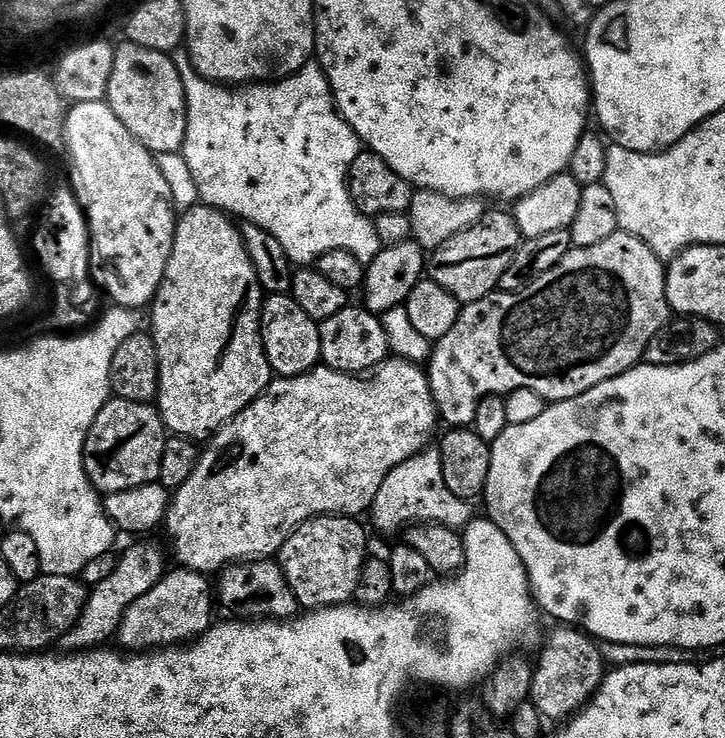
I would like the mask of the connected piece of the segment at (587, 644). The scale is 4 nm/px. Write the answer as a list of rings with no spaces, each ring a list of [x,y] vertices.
[[[556,626],[548,636],[544,653],[534,664],[530,703],[545,721],[567,722],[591,702],[600,685],[604,683],[606,667],[601,645],[587,632],[575,626]]]

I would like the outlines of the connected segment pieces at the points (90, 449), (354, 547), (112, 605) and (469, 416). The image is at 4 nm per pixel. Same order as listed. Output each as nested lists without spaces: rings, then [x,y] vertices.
[[[109,399],[84,443],[84,469],[88,481],[101,494],[134,490],[143,484],[157,483],[165,443],[164,419],[152,404]]]
[[[316,516],[284,544],[278,563],[301,609],[337,608],[355,597],[364,564],[370,558],[368,536],[360,523],[350,516]]]
[[[132,544],[124,553],[119,553],[114,574],[106,578],[106,582],[95,585],[89,591],[88,601],[84,603],[78,622],[68,631],[66,644],[72,650],[96,650],[108,639],[115,637],[120,630],[122,618],[126,618],[126,610],[142,598],[142,594],[154,590],[154,586],[166,574],[164,556],[152,544]]]
[[[618,230],[613,236],[606,238],[606,242],[598,242],[598,246],[573,248],[572,251],[564,255],[562,262],[558,262],[558,266],[554,266],[549,272],[542,274],[542,278],[530,282],[530,286],[520,291],[502,292],[497,290],[490,293],[486,298],[465,303],[461,307],[458,322],[454,322],[454,327],[450,329],[450,334],[446,334],[441,340],[435,341],[433,348],[436,349],[432,352],[432,361],[426,364],[428,385],[436,403],[439,419],[443,423],[445,420],[448,426],[452,428],[468,428],[475,425],[478,402],[482,402],[482,398],[487,396],[504,396],[514,390],[525,388],[537,392],[545,402],[569,400],[570,398],[578,398],[578,394],[586,394],[586,390],[590,390],[610,378],[618,378],[618,374],[635,368],[637,364],[643,361],[644,351],[650,342],[650,338],[654,338],[654,334],[658,334],[670,319],[670,309],[666,298],[665,271],[665,261],[659,260],[654,254],[654,250],[650,250],[650,246],[646,246],[646,242],[634,238],[629,232]]]

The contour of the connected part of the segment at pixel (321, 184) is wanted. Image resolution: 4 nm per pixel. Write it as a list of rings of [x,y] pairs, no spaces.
[[[177,51],[174,59],[188,107],[182,155],[186,166],[190,166],[197,197],[207,207],[219,208],[233,217],[241,216],[241,221],[274,234],[293,265],[315,265],[316,260],[330,250],[346,250],[369,265],[379,255],[382,243],[372,225],[375,223],[352,201],[348,175],[362,145],[354,130],[341,118],[330,82],[319,63],[309,62],[282,80],[257,82],[233,90],[198,75],[187,51]]]

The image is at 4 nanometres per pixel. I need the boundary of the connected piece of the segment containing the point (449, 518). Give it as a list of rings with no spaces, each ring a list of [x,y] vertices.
[[[428,447],[414,458],[402,462],[386,476],[382,487],[375,495],[370,517],[382,532],[401,531],[413,523],[442,524],[448,528],[462,530],[471,523],[474,513],[467,501],[452,494],[442,475],[442,458],[439,449]]]

